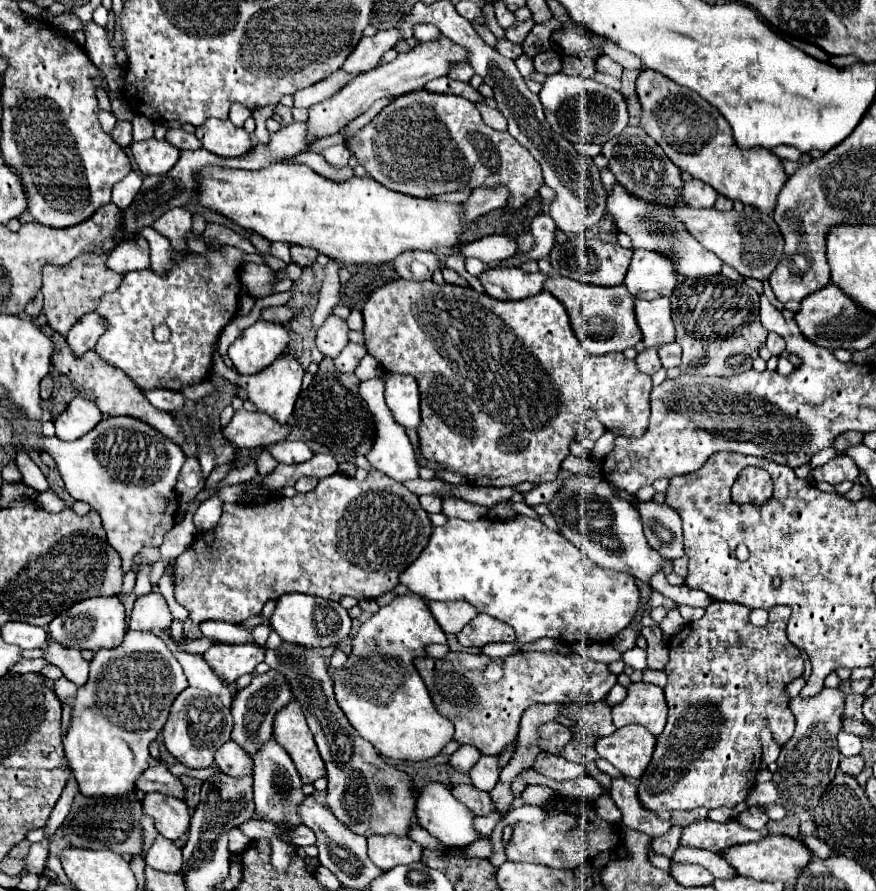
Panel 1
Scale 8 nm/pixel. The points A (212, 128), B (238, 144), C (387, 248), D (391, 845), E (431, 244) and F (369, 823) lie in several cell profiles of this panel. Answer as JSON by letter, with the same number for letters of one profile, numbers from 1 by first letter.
{"A":1,"B":1,"C":2,"D":3,"E":2,"F":4}

